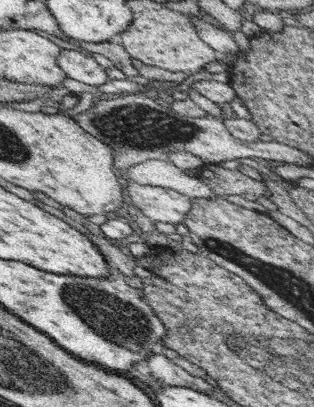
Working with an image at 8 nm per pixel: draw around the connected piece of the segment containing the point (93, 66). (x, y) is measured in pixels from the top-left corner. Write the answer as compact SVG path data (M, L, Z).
M63 49L57 59L57 64L68 78L74 78L78 82L96 87L108 82L106 70L96 60L85 56L83 53Z

